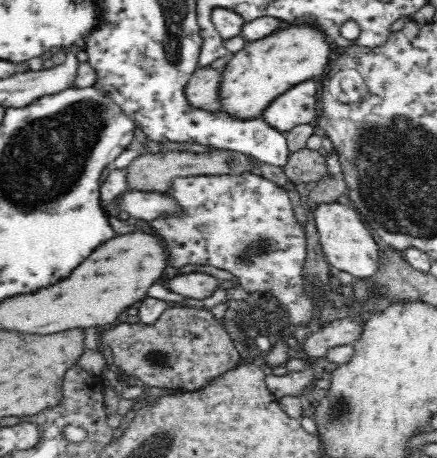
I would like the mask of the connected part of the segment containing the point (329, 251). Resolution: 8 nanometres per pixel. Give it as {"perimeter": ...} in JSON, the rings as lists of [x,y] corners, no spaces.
{"perimeter":[[[340,202],[321,203],[314,209],[314,220],[323,255],[331,268],[348,272],[356,279],[370,279],[379,271],[380,248],[356,210]]]}

